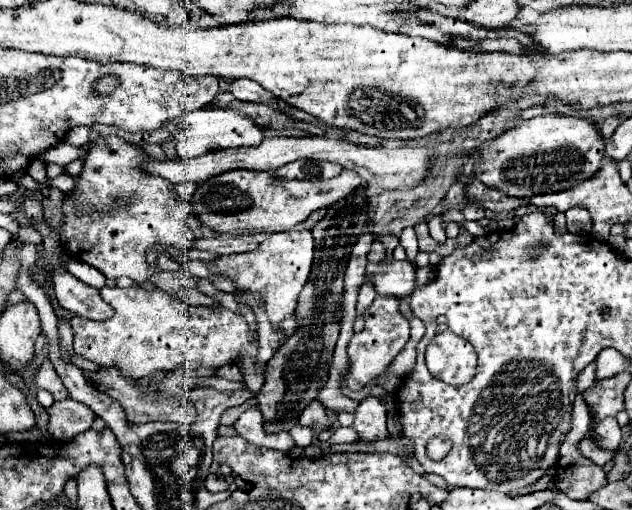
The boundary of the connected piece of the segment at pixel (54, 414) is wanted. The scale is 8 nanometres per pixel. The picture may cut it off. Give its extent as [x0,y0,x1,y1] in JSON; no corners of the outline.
[47,398,97,442]

